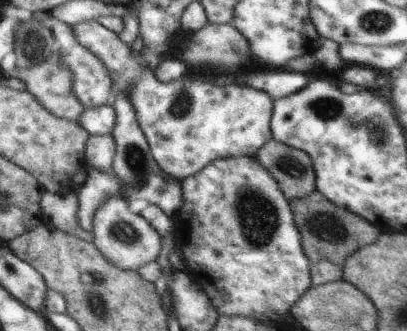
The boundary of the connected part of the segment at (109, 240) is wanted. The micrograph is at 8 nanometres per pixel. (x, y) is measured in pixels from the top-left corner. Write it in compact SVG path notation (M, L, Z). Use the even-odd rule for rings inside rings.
M110 199L96 215L95 244L103 256L116 267L137 271L147 263L157 260L161 249L161 234L146 217L135 212L123 199Z

